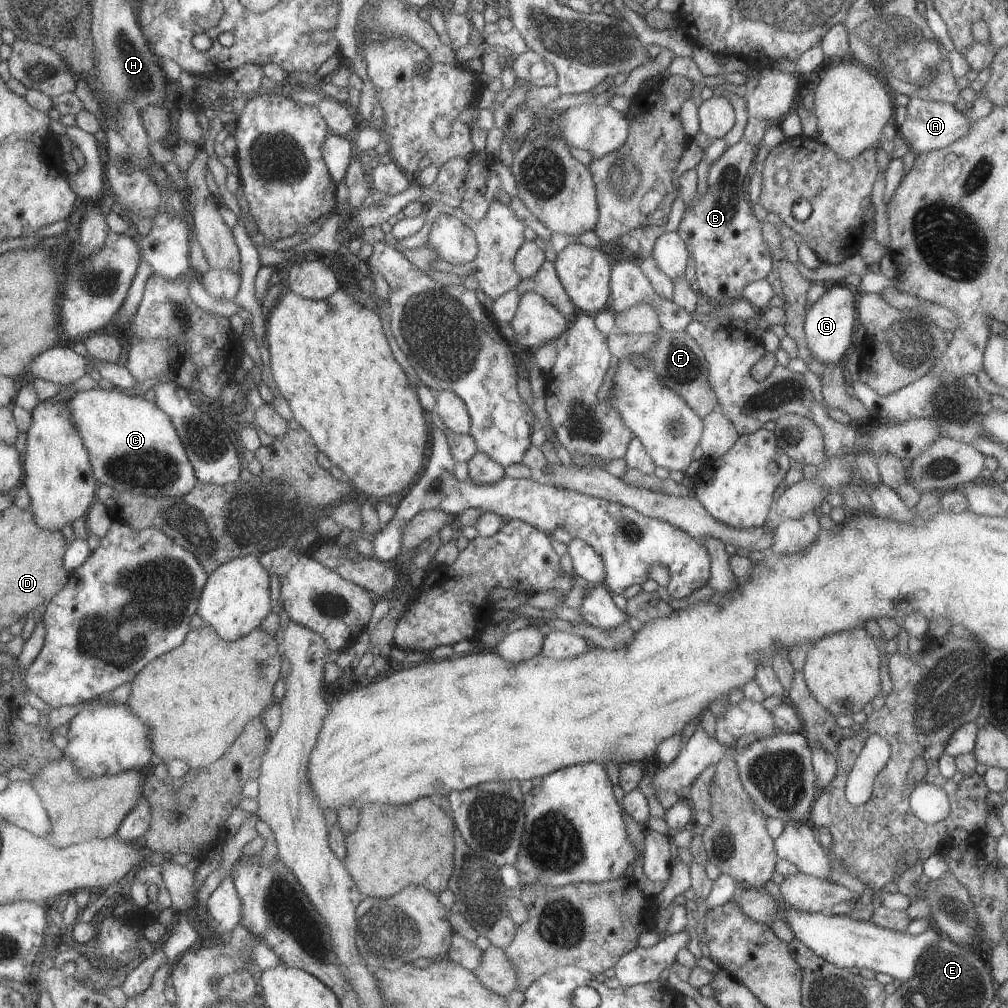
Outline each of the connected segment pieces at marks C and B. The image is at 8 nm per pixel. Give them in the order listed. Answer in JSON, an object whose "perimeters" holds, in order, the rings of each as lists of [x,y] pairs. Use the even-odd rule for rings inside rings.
{"perimeters":[[[[87,389],[61,396],[72,413],[72,423],[80,432],[91,454],[93,470],[100,485],[107,485],[121,492],[150,497],[182,497],[189,494],[200,481],[174,420],[157,403],[124,393],[122,389]]],[[[743,140],[728,146],[723,154],[708,166],[705,192],[695,193],[689,200],[677,226],[676,233],[684,240],[694,262],[698,294],[714,304],[727,304],[741,298],[746,284],[764,279],[772,270],[772,258],[763,240],[760,222],[753,216],[751,206],[745,200],[746,192],[742,185],[747,168],[755,159],[756,149]]]]}

